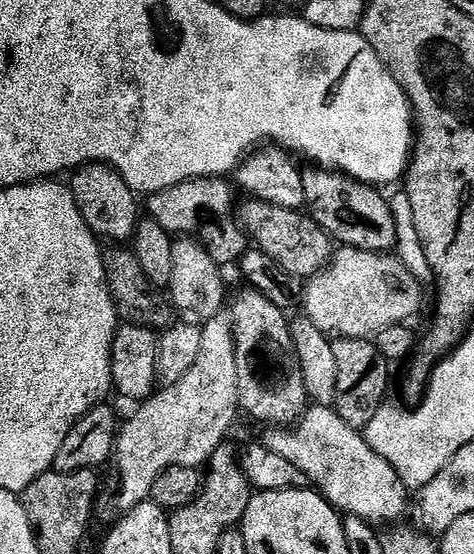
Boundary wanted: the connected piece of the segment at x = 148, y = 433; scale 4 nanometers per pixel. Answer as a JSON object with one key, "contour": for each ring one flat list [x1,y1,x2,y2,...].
{"contour":[[218,315,201,327,201,336,199,355,190,370,176,384,161,387,143,401,125,426,123,423,117,435,114,463,118,466,121,488,116,502,122,512,147,501,155,491,157,478,165,470,174,466,197,469,202,467,203,463,205,465,213,453,225,443,224,438,239,415,236,348,231,321,223,315]]}

